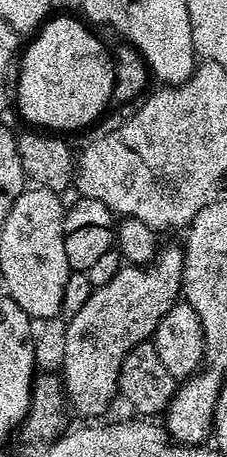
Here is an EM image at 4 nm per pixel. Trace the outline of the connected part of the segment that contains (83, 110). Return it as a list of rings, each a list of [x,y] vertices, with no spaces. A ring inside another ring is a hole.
[[[56,16],[47,19],[42,27],[37,29],[33,37],[35,40],[27,48],[25,45],[21,53],[20,63],[16,69],[16,108],[18,104],[23,118],[30,123],[27,125],[37,126],[42,130],[82,128],[90,123],[93,125],[107,111],[112,101],[114,58],[111,49],[109,47],[106,49],[85,28],[87,25],[81,19],[78,21],[70,16]]]

